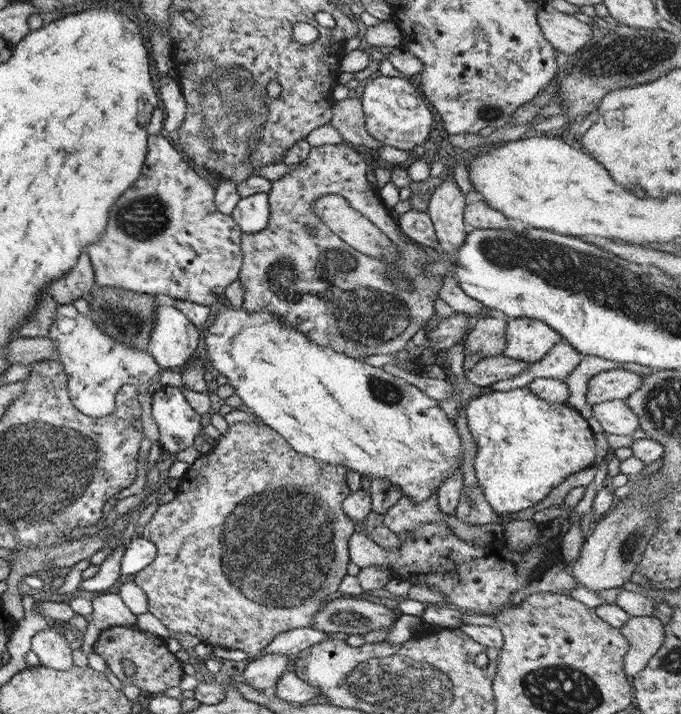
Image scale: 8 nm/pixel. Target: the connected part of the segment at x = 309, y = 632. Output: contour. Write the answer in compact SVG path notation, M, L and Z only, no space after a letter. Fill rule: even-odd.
M313 626L304 628L295 628L287 630L285 633L278 634L259 656L268 653L286 653L286 655L297 654L310 646L314 646L316 642L322 642L326 638L331 638L330 635L320 629L316 630Z

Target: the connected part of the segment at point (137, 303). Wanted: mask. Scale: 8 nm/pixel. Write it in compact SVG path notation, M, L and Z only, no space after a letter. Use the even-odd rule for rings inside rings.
M94 284L90 300L89 317L104 332L106 337L120 341L122 345L147 351L154 330L154 314L156 314L156 296L148 293L137 293L118 287L101 287Z

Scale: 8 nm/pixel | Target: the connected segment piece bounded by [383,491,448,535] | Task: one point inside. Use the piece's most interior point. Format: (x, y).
(405, 516)

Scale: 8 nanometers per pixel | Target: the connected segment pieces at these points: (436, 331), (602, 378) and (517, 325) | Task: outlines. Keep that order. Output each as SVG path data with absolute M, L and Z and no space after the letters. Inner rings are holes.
M455 312L454 316L443 319L432 331L428 331L426 340L431 351L448 350L462 337L470 322L474 324L478 317L468 313Z
M624 368L602 372L588 382L586 401L593 407L600 402L626 399L642 386L644 380L644 374L636 374Z
M528 317L508 318L503 336L507 346L503 349L501 355L532 363L541 360L556 344L564 341L558 332L546 323Z

